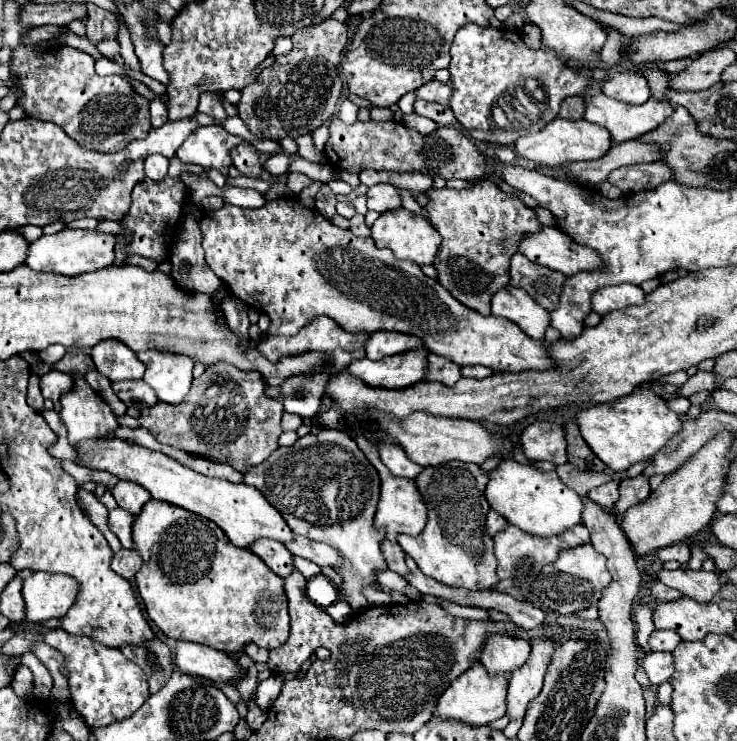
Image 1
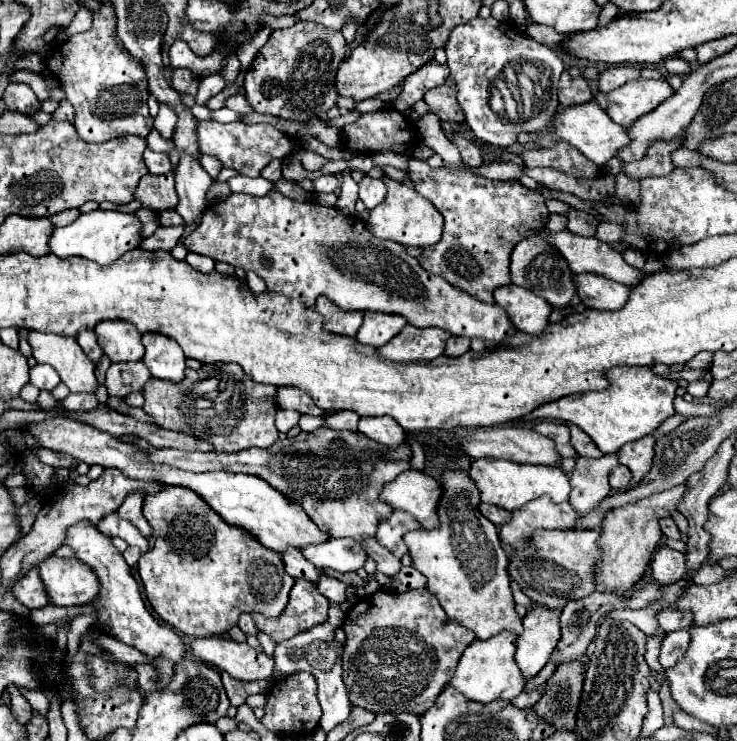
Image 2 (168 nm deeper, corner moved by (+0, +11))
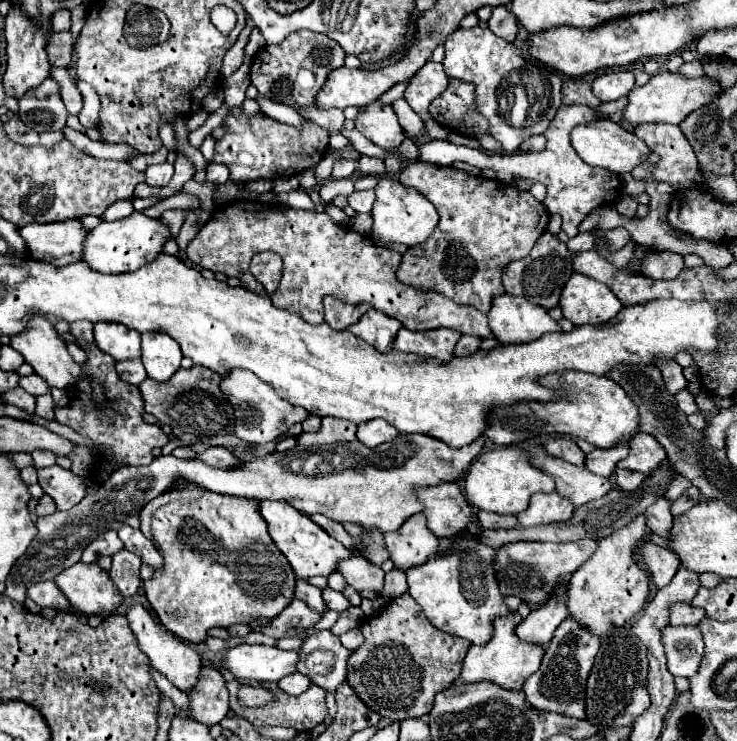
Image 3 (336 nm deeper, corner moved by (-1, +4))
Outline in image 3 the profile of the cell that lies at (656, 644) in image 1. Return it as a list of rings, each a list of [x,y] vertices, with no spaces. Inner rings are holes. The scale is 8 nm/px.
[[[675,603],[669,609],[669,621],[673,625],[697,625],[705,617],[701,607],[693,607],[691,603]]]

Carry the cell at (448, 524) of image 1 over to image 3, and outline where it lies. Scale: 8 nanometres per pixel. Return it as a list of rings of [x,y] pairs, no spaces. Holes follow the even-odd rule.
[[[463,531],[455,539],[441,539],[441,547],[443,553],[437,557],[407,569],[409,593],[437,629],[467,639],[473,645],[485,645],[493,635],[493,621],[509,615],[491,567],[495,549],[479,543],[469,531]]]

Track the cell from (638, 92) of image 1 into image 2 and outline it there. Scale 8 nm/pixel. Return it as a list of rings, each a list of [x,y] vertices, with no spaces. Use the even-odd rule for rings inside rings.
[[[610,66],[600,74],[600,90],[610,92],[620,88],[626,82],[640,80],[640,68],[638,66]]]

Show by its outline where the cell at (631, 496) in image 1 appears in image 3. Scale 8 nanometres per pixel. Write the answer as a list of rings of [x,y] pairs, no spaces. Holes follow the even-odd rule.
[[[637,433],[631,441],[629,441],[629,455],[617,463],[617,467],[621,469],[631,469],[631,471],[641,471],[641,473],[649,473],[653,471],[653,467],[659,467],[661,461],[665,461],[665,449],[647,433]]]

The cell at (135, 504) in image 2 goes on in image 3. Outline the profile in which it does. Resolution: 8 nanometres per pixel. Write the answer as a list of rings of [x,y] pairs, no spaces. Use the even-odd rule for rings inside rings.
[[[125,525],[119,529],[119,539],[123,541],[127,551],[133,551],[137,557],[141,557],[141,561],[145,565],[149,565],[153,571],[163,567],[161,553],[155,549],[155,545],[139,529],[131,529]]]

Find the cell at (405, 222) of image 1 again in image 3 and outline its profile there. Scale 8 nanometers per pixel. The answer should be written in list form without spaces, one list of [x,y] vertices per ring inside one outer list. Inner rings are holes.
[[[391,177],[379,179],[379,183],[375,187],[375,195],[377,195],[377,201],[371,211],[371,217],[373,217],[371,235],[375,241],[403,243],[403,245],[411,247],[411,245],[425,243],[431,237],[431,233],[439,221],[439,215],[437,215],[433,203],[425,199],[425,195],[421,195],[417,189],[401,185],[397,179],[391,179]]]

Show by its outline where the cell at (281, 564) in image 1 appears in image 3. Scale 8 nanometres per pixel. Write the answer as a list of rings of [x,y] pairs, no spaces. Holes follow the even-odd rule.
[[[297,579],[297,589],[295,589],[295,597],[301,599],[303,603],[309,603],[309,607],[313,607],[315,611],[321,611],[325,613],[327,607],[323,603],[323,597],[321,597],[321,589],[309,585],[305,579]]]

